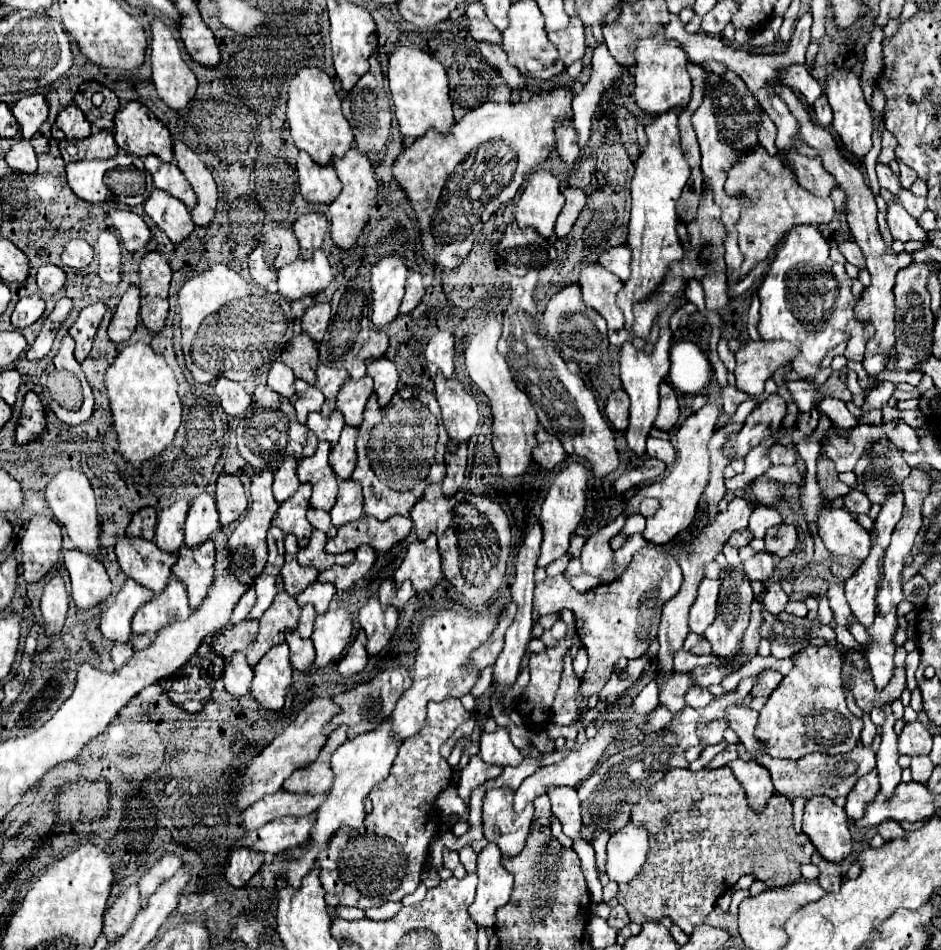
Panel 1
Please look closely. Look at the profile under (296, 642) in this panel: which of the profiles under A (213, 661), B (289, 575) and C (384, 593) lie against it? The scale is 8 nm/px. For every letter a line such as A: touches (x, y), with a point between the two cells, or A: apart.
A: apart
B: apart
C: apart

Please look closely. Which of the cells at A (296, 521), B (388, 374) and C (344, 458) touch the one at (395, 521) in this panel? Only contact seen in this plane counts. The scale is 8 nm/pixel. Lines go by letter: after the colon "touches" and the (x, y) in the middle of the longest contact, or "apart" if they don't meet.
A: apart
B: apart
C: apart

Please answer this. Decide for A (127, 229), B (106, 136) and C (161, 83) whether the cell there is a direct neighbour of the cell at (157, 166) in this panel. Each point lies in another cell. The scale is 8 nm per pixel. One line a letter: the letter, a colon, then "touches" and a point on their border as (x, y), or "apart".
A: apart
B: apart
C: apart

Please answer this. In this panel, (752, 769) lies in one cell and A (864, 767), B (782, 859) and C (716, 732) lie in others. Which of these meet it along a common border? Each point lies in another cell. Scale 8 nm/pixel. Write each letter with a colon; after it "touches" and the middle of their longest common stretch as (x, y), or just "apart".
A: touches (768, 774)
B: touches (745, 791)
C: apart

